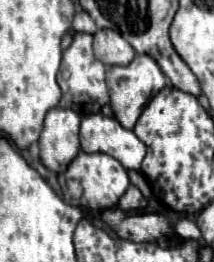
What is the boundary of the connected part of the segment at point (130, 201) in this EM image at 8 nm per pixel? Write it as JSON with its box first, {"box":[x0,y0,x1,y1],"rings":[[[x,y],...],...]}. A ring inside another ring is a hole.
{"box":[118,185,144,211],"rings":[[[130,185],[128,189],[126,189],[126,193],[120,197],[120,201],[118,201],[118,207],[122,209],[122,211],[136,211],[136,209],[140,209],[144,205],[144,197],[142,197],[142,193],[140,193],[140,189],[138,187],[134,187],[134,185]]]}

